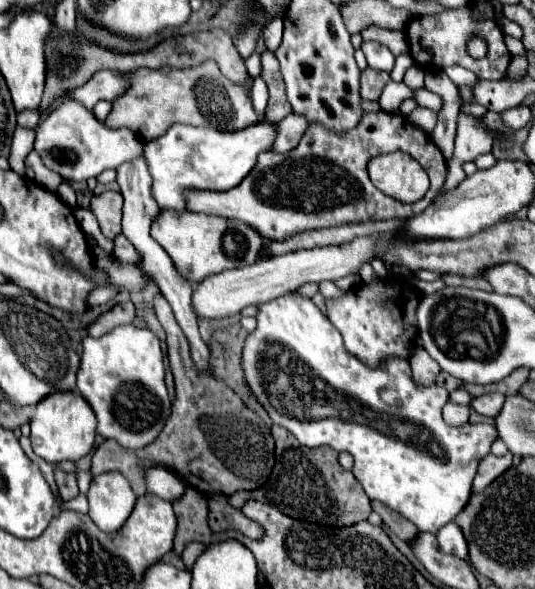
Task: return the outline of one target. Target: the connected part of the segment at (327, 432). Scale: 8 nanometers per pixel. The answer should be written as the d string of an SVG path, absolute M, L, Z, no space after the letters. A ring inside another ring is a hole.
M285 294L285 296L279 296L267 304L261 304L259 306L259 314L257 314L257 328L247 336L245 340L245 348L243 348L243 370L245 370L245 378L247 378L247 384L251 386L251 390L257 394L259 402L265 406L265 410L269 412L271 420L283 428L287 428L297 440L301 446L309 446L309 448L315 448L315 446L331 446L335 448L337 452L349 452L355 460L355 466L353 466L353 476L357 478L357 482L363 486L363 490L367 492L369 500L377 500L381 504L385 504L387 508L399 512L401 516L405 516L409 522L413 522L421 532L431 532L431 534L437 534L437 530L441 526L445 526L447 522L451 522L467 504L469 496L471 496L471 484L473 484L473 478L475 478L475 472L477 472L477 466L479 462L489 454L489 448L491 444L495 442L497 438L497 428L489 422L477 422L477 424L461 424L461 426L449 426L443 418L441 418L441 408L445 406L447 402L447 396L449 392L437 384L431 384L431 386L417 386L413 382L413 374L411 374L411 366L407 360L403 358L395 358L395 360L387 360L383 366L379 368L367 368L365 364L359 364L359 360L355 360L355 356L351 356L345 348L343 348L343 340L339 336L339 332L333 328L331 322L327 322L327 316L321 314L317 310L317 306L311 302L311 300L303 300L301 296L297 294ZM269 344L283 344L285 348L289 348L295 356L291 356L291 364L301 364L303 368L307 370L279 370L283 364L279 364L279 356L265 356L267 354L267 346Z

